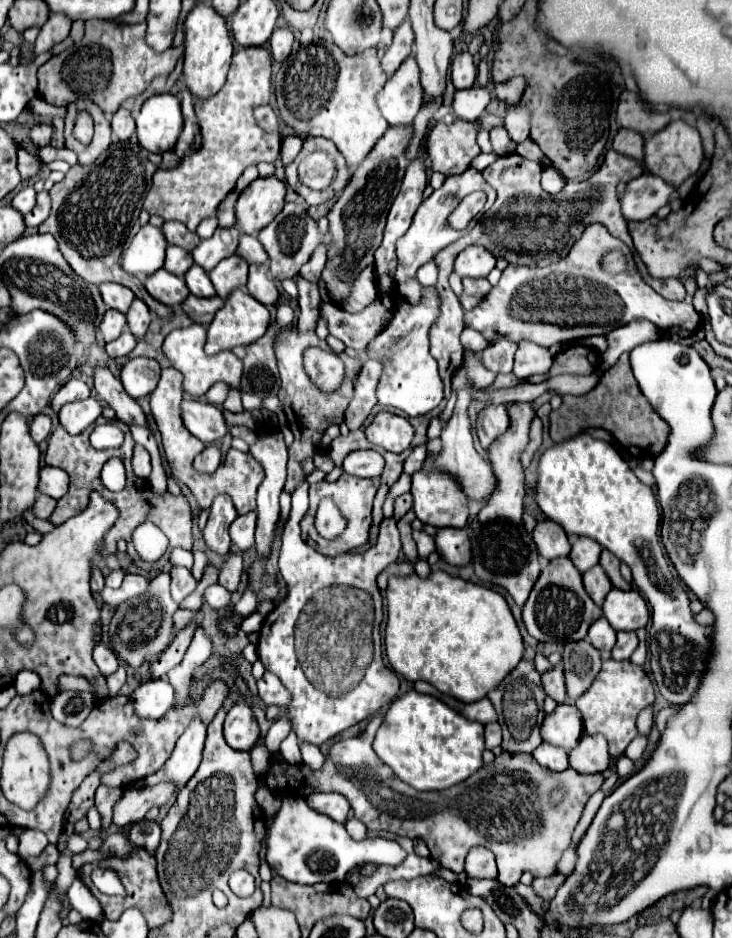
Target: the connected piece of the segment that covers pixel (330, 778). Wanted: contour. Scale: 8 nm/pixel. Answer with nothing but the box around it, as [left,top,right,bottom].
[266,716,604,886]

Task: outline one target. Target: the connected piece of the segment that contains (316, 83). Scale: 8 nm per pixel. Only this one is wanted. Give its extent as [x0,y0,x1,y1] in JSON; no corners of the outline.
[274,40,388,168]

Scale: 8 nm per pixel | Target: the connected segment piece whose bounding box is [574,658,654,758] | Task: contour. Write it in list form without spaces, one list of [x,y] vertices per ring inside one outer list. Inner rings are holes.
[[[606,658],[602,662],[602,670],[596,676],[594,684],[574,702],[584,718],[586,734],[604,734],[610,744],[612,758],[624,754],[626,746],[638,736],[636,718],[638,714],[654,704],[654,686],[646,676],[642,666],[636,666],[628,660],[618,662],[614,658]]]

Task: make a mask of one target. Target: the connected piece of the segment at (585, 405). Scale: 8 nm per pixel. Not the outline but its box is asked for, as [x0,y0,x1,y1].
[550,354,670,460]

